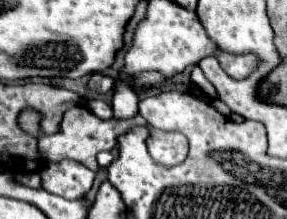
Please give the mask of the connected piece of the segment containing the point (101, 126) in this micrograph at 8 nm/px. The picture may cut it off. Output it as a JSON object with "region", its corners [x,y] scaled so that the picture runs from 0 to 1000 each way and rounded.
{"region":[[[268,479],[268,489],[247,489],[226,534],[220,534],[220,562],[213,562],[213,598],[181,616],[150,616],[136,607],[136,534],[125,507],[108,498],[80,498],[66,516],[66,562],[73,584],[101,616],[122,616],[129,626],[129,653],[136,653],[136,680],[157,699],[157,726],[178,740],[220,735],[220,726],[254,726],[310,772],[338,772],[338,699],[345,689],[387,689],[408,653],[408,626],[429,616],[449,580],[470,580],[470,571],[505,571],[505,543],[491,525],[470,525],[470,534],[449,534],[449,543],[380,543],[380,553],[359,553],[345,543],[324,507],[310,507],[303,489],[289,479]]]}

